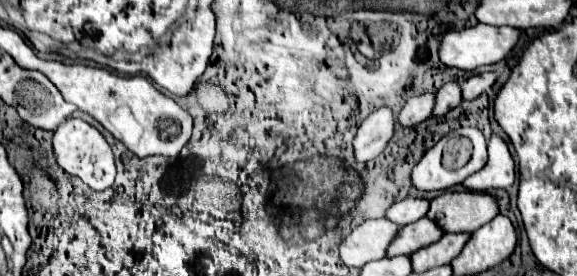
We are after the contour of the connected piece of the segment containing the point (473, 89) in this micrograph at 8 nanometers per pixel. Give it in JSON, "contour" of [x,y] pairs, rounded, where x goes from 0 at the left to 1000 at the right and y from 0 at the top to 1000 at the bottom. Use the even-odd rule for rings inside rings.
{"contour":[[[830,261],[830,268],[820,268],[799,312],[802,319],[802,355],[806,362],[820,362],[834,333],[847,326],[858,297],[861,297],[861,268],[858,261]]]}

